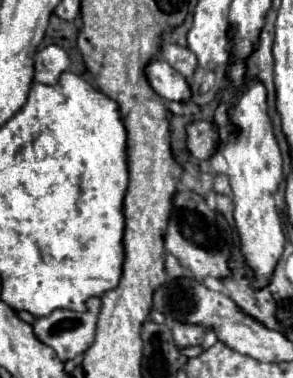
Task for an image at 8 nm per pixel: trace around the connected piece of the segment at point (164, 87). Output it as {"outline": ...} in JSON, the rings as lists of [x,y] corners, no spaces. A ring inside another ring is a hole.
{"outline":[[[154,58],[148,64],[146,76],[154,92],[168,102],[188,102],[192,96],[192,90],[184,76],[176,74],[176,70],[172,70],[172,66],[168,66],[168,62],[164,62],[162,58]]]}

